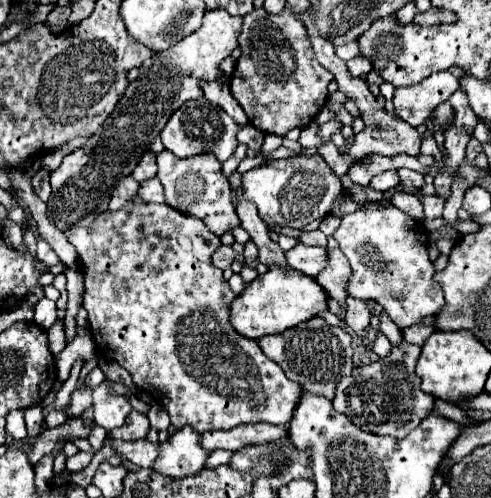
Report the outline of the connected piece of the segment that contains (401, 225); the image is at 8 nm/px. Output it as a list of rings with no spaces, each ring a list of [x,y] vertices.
[[[373,204],[373,208],[347,214],[333,238],[353,268],[347,292],[355,298],[381,304],[385,314],[401,330],[425,316],[437,314],[445,306],[443,290],[433,280],[435,270],[427,256],[427,232],[397,208],[377,208],[377,204]]]

